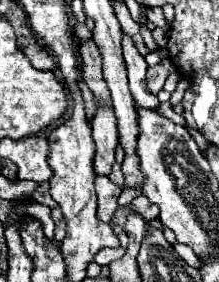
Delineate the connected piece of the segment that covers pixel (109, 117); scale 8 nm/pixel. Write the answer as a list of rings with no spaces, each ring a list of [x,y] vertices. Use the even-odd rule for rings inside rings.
[[[101,108],[95,112],[91,120],[93,128],[93,140],[97,144],[95,150],[95,174],[97,176],[109,176],[111,166],[115,162],[115,146],[119,140],[117,124],[115,124],[115,114],[111,108]]]

